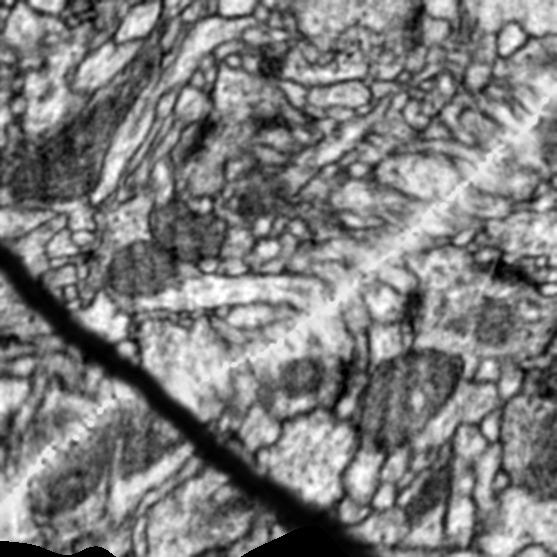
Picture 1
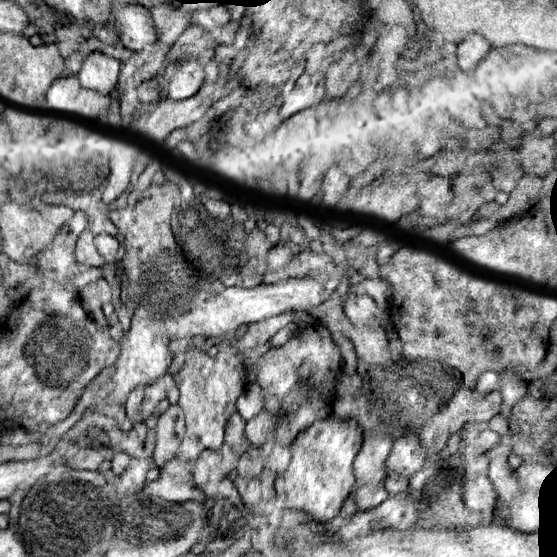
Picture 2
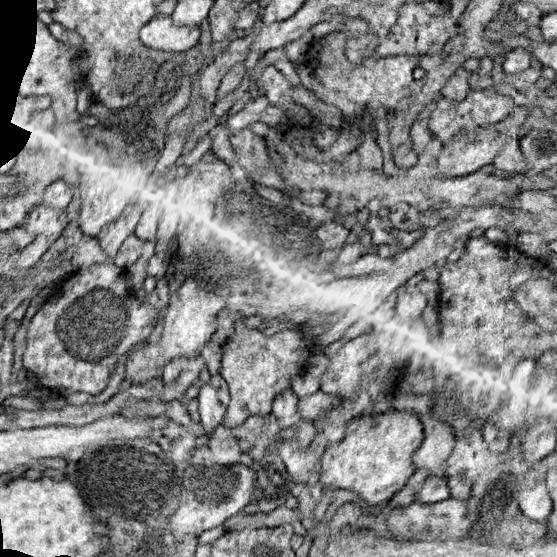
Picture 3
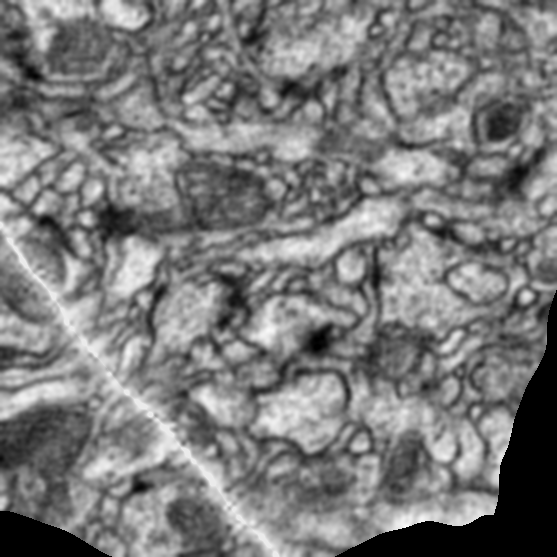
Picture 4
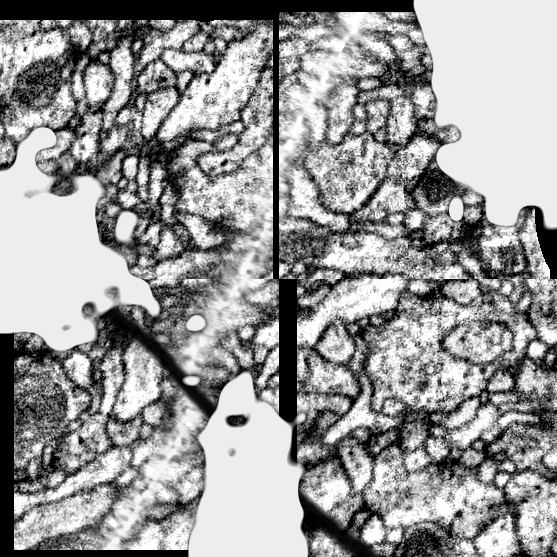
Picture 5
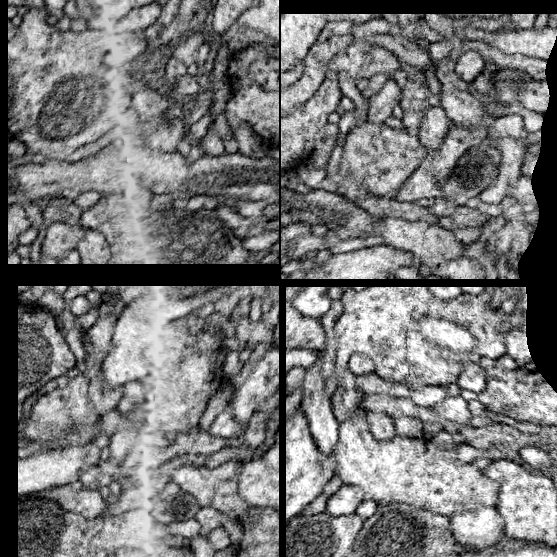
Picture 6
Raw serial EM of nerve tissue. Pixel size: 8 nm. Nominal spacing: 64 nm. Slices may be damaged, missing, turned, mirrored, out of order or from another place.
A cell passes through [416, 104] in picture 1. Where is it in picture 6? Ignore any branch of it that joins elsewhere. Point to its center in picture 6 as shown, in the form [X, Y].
[380, 107]

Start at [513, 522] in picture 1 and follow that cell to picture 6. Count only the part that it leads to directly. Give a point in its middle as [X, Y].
[529, 499]

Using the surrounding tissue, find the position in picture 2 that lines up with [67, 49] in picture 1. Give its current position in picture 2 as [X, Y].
[34, 69]

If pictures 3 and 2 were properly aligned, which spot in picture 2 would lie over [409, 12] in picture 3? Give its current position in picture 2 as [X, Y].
[317, 55]

